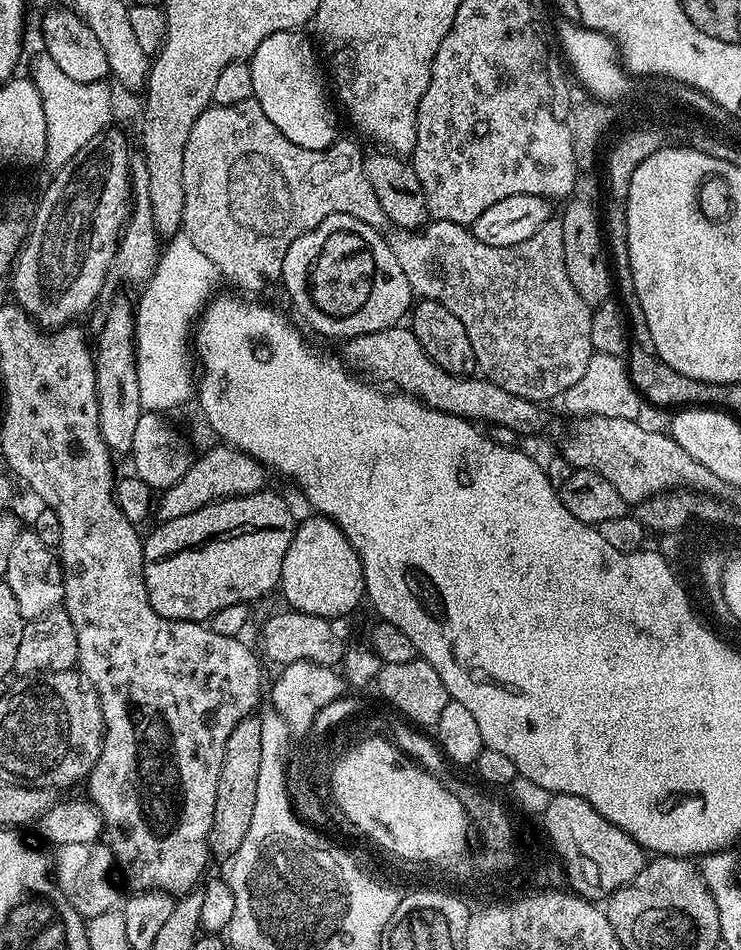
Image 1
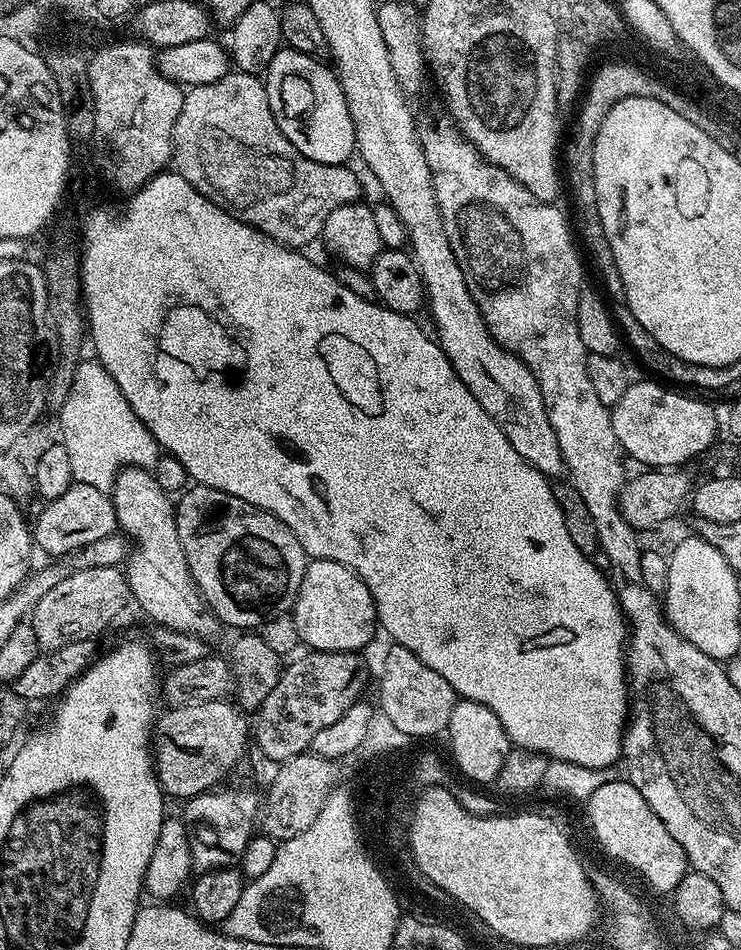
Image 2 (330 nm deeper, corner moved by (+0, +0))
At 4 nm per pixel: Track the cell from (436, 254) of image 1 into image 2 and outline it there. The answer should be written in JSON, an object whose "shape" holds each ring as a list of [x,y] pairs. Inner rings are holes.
{"shape":[[[230,70],[225,76],[218,78],[218,82],[198,84],[189,87],[187,91],[185,91],[182,110],[178,110],[178,118],[174,122],[174,130],[172,131],[172,164],[177,174],[182,178],[186,178],[186,182],[190,182],[190,186],[194,186],[194,190],[198,194],[202,194],[207,200],[214,202],[223,212],[230,213],[236,220],[240,220],[244,224],[249,224],[251,228],[256,228],[262,234],[266,234],[268,239],[275,240],[278,244],[285,244],[287,248],[293,250],[307,249],[307,244],[310,243],[315,236],[317,239],[317,237],[323,233],[326,218],[330,218],[330,214],[334,210],[338,210],[338,206],[355,204],[361,199],[360,180],[351,172],[351,167],[349,167],[348,164],[323,164],[322,162],[314,162],[310,158],[306,158],[302,155],[302,153],[289,142],[286,138],[286,134],[282,134],[282,130],[270,110],[270,102],[266,98],[263,79],[261,79],[259,75],[251,72]]]}

